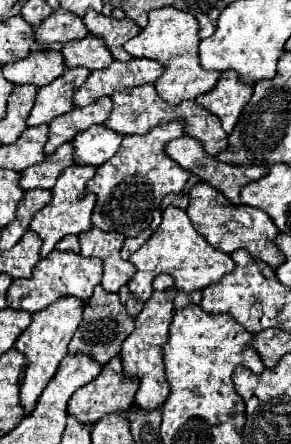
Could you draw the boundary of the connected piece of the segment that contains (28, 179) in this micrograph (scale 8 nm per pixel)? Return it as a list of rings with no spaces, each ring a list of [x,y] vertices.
[[[63,144],[55,154],[47,156],[41,164],[23,170],[19,178],[19,186],[21,190],[33,190],[33,188],[51,190],[59,174],[71,164],[73,164],[73,148],[71,144]]]

